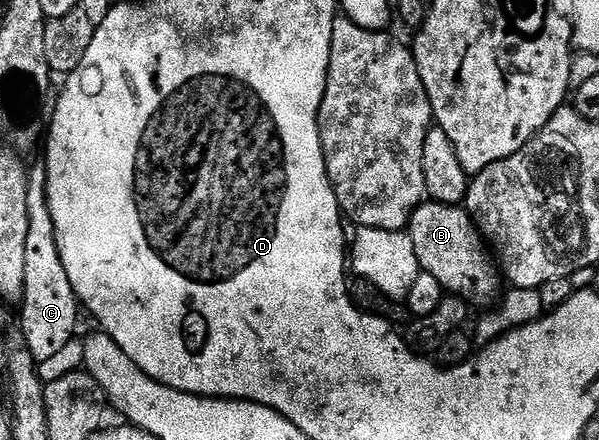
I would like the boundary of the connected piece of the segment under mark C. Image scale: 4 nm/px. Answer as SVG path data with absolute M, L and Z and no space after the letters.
M37 174L37 177L34 175L29 181L27 212L26 273L24 296L19 306L19 327L30 354L40 363L56 355L74 339L79 303L58 254L54 221L51 220L49 201L46 200L46 178L43 174Z

